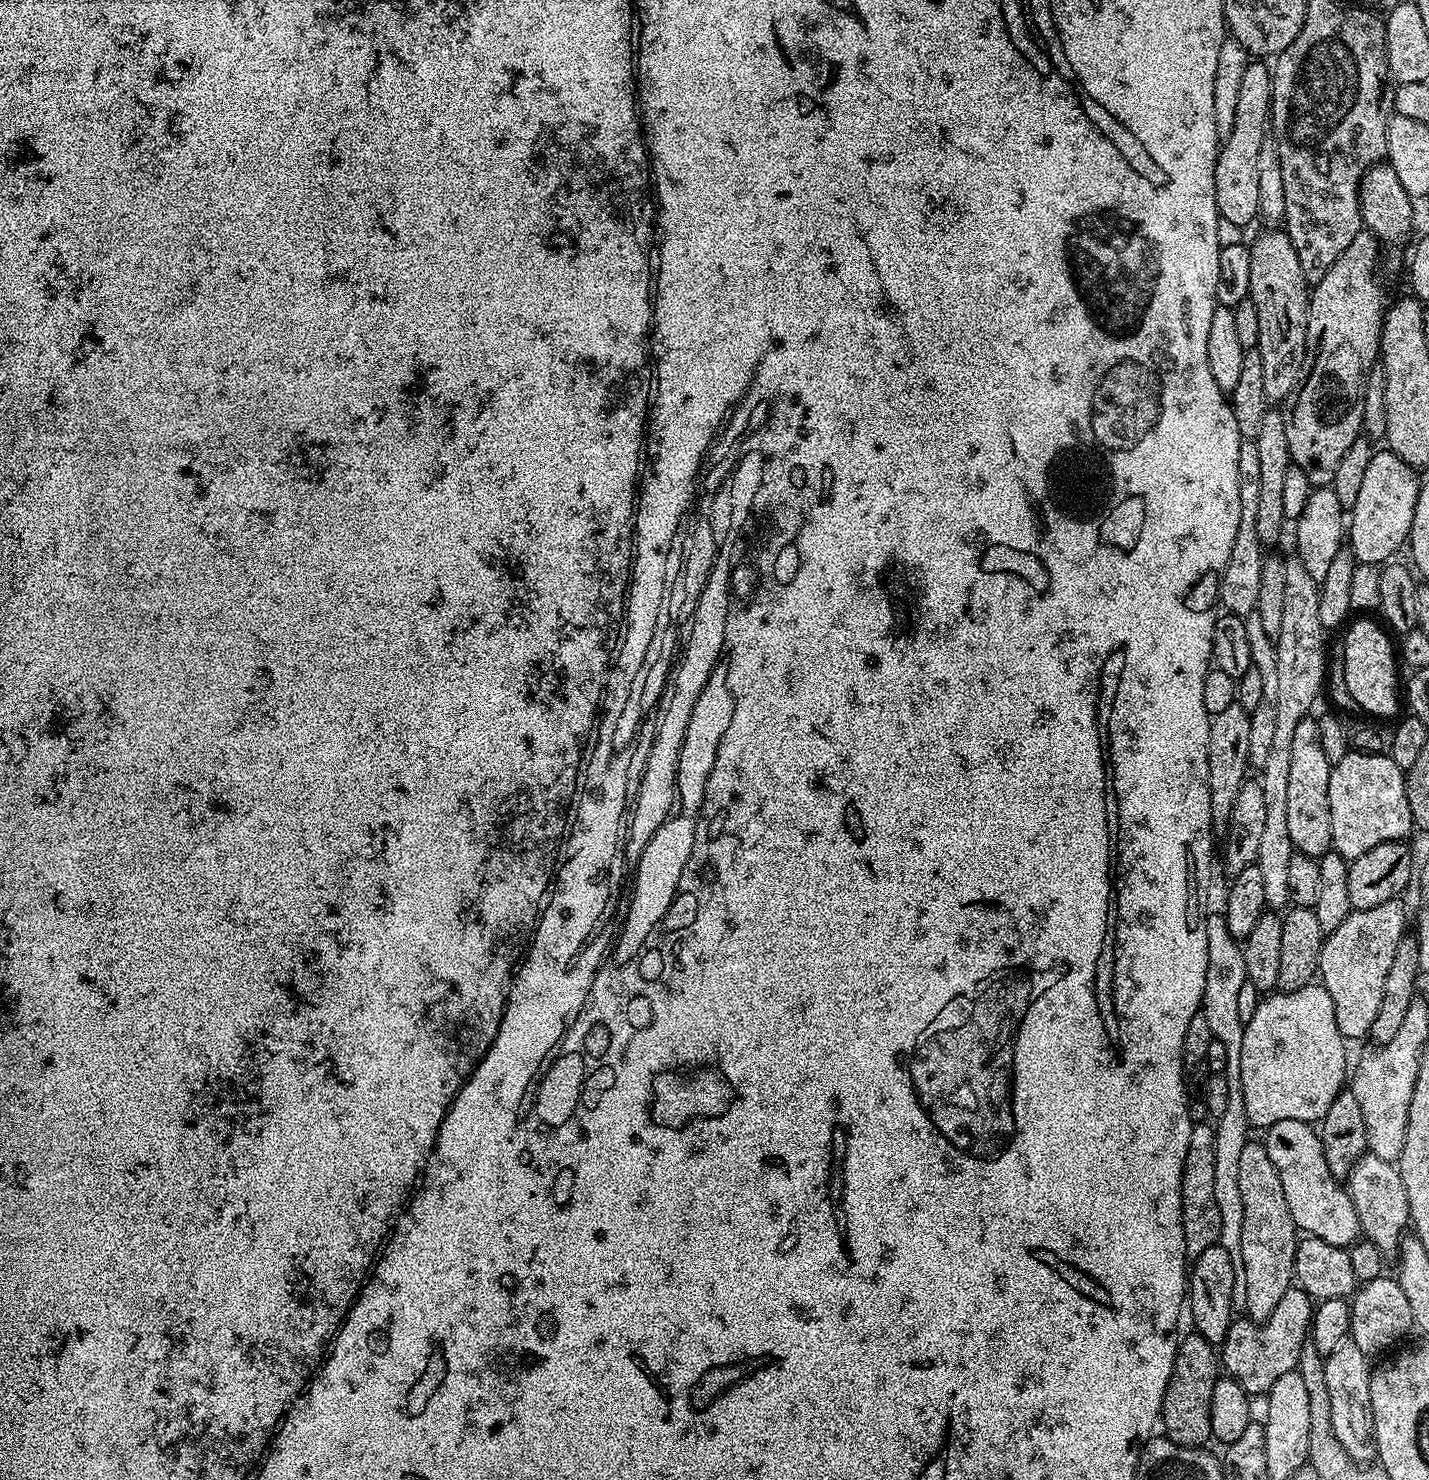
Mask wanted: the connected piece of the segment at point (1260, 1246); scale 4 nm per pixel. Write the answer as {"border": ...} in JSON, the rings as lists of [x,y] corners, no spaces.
{"border":[[[1249,1142],[1242,1150],[1238,1165],[1238,1191],[1242,1193],[1242,1266],[1246,1266],[1246,1306],[1243,1311],[1247,1319],[1263,1322],[1274,1314],[1274,1306],[1278,1306],[1282,1294],[1293,1287],[1292,1267],[1298,1243],[1298,1229],[1286,1206],[1286,1194],[1282,1194],[1282,1178],[1278,1178],[1278,1170],[1274,1162],[1270,1162],[1270,1154],[1266,1154],[1263,1143]]]}

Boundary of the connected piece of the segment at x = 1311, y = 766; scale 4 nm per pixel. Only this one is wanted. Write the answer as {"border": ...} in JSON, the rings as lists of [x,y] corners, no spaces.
{"border":[[[1309,718],[1298,722],[1294,730],[1294,754],[1290,758],[1290,802],[1286,805],[1286,822],[1290,825],[1290,842],[1295,851],[1322,857],[1333,851],[1330,826],[1330,774],[1332,764],[1318,738],[1319,723]]]}

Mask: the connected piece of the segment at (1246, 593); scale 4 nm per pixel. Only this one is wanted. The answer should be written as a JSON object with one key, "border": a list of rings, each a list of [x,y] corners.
{"border":[[[1241,439],[1238,450],[1238,478],[1240,479],[1240,501],[1242,502],[1242,514],[1238,522],[1238,534],[1234,538],[1234,550],[1230,550],[1230,562],[1226,562],[1226,570],[1220,573],[1219,603],[1225,613],[1234,616],[1248,616],[1256,611],[1258,602],[1258,590],[1262,587],[1262,562],[1266,552],[1258,538],[1256,523],[1258,522],[1258,446],[1254,440]]]}

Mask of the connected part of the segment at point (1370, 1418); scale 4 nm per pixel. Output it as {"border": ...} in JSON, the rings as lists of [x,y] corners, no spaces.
{"border":[[[1352,1339],[1342,1342],[1338,1350],[1334,1350],[1329,1356],[1324,1357],[1326,1366],[1326,1391],[1330,1393],[1330,1426],[1334,1430],[1334,1438],[1342,1442],[1342,1450],[1350,1454],[1352,1460],[1368,1462],[1376,1456],[1376,1431],[1374,1430],[1374,1414],[1370,1406],[1370,1378],[1372,1377],[1372,1368],[1370,1367],[1370,1358],[1354,1346]]]}

